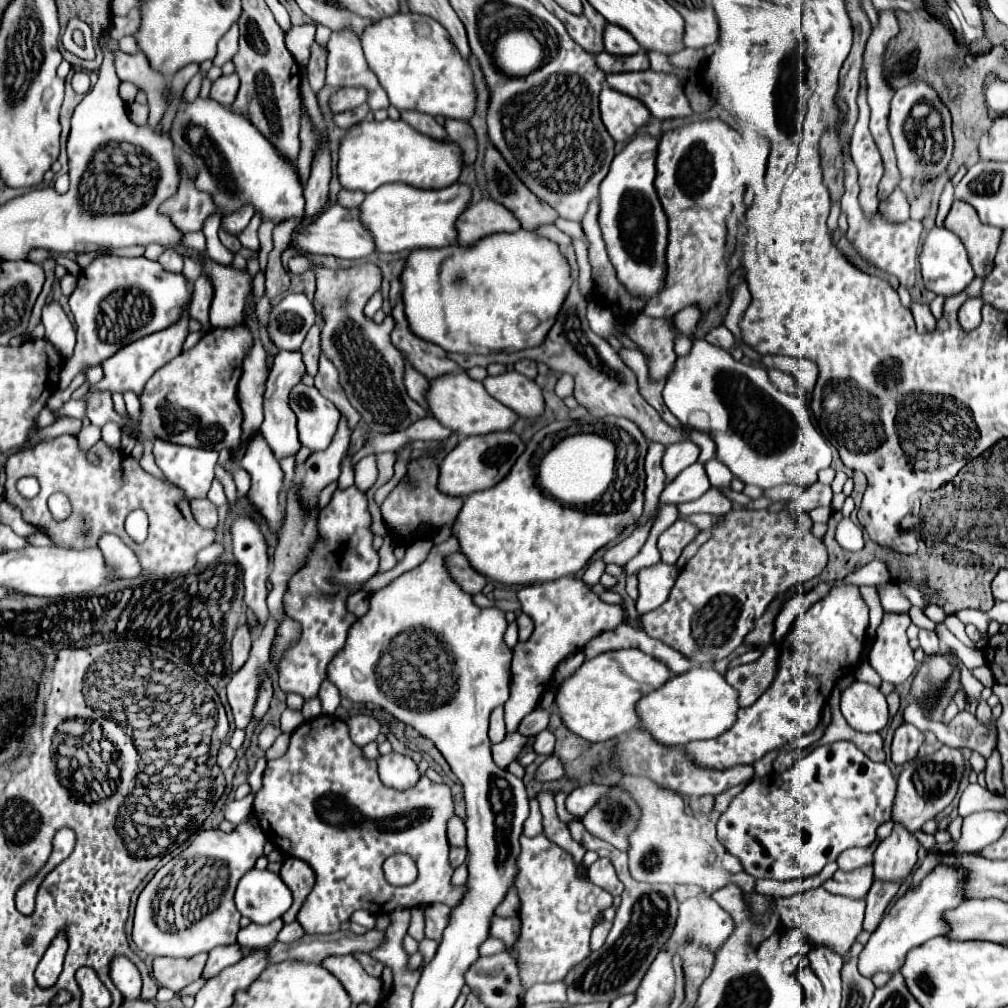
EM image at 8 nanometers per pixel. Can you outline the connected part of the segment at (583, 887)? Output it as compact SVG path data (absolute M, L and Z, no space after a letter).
M544 833L528 839L522 837L522 851L518 857L520 873L516 889L520 895L520 937L512 945L520 953L518 969L528 989L540 981L560 981L572 965L578 965L590 953L590 933L598 915L612 905L612 895L590 881L586 867L578 867L570 853L554 845Z

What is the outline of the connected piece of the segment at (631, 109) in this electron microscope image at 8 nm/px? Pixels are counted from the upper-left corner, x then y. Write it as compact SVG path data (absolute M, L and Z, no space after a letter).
M608 85L600 93L600 113L614 141L630 141L638 129L652 121L652 113L642 101L608 89Z

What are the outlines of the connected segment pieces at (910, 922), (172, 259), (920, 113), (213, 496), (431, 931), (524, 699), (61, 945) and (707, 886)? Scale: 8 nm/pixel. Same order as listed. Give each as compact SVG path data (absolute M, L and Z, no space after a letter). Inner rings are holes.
M944 863L944 865L934 867L920 881L918 887L908 889L902 897L898 897L896 903L888 909L888 913L880 921L878 929L870 935L870 941L864 945L860 959L858 959L860 973L864 973L868 977L872 977L878 971L894 973L904 965L906 953L910 949L924 945L932 937L946 935L950 931L950 925L948 925L944 913L950 909L956 909L958 905L968 901L966 883L968 883L968 877L962 869Z
M162 253L160 259L158 259L158 263L160 263L166 271L170 271L170 273L180 273L184 259L182 259L182 257L176 257L176 253Z
M916 79L910 85L896 91L896 95L892 99L888 127L890 127L890 135L894 139L894 151L896 151L898 169L902 173L902 177L922 179L928 175L944 173L942 169L948 167L948 161L951 160L953 153L952 121L950 121L948 107L942 103L940 95L928 83ZM922 99L932 99L932 101L922 101ZM908 113L910 113L910 117L908 117ZM906 137L912 137L912 145L916 145L916 149L910 145L910 141Z
M214 479L212 481L212 489L210 489L210 501L214 503L214 505L224 505L226 503L226 495L224 495L224 487L222 487L222 483L218 481L218 479Z
M436 903L436 905L428 905L424 907L424 923L426 923L426 937L440 941L442 939L442 931L448 923L448 915L450 915L450 907L444 903Z
M574 577L524 585L518 591L518 601L522 603L522 611L534 619L534 633L528 641L520 641L514 647L512 687L504 711L508 733L518 731L522 719L538 707L546 685L552 681L554 671L564 661L564 657L584 649L592 637L618 627L624 619L622 605L604 603L594 591L590 591L580 579Z
M60 935L52 941L52 945L48 947L46 955L42 957L38 969L36 969L36 981L44 987L52 987L62 971L62 963L64 963L64 955L66 955L66 937Z
M622 777L618 783L640 807L640 819L636 829L628 835L630 873L642 883L668 883L668 885L698 885L706 893L714 893L728 883L736 883L742 889L754 889L756 879L748 873L728 873L722 867L710 867L714 861L714 849L700 837L700 823L694 815L684 811L684 799L678 793L664 791L646 777Z

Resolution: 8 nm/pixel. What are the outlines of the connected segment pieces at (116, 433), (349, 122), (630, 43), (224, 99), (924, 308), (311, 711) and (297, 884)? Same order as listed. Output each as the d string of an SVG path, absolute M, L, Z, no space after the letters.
M106 423L102 427L102 441L106 445L110 445L110 447L120 449L120 429L118 429L116 423Z
M364 103L364 105L360 105L360 107L356 107L354 111L344 111L344 113L338 113L338 115L334 115L334 121L336 121L336 125L340 127L340 129L350 129L350 127L354 127L354 125L358 125L360 121L364 121L364 117L368 115L368 105Z
M606 25L604 29L604 47L612 55L634 55L640 51L636 39L628 31L614 25Z
M236 73L232 75L222 75L218 77L214 83L212 83L212 89L210 89L210 97L214 101L218 101L220 105L224 107L230 107L238 95L238 89L240 89L240 79L236 77Z
M912 303L912 315L916 319L916 327L920 333L930 333L936 329L936 317L932 315L928 305L920 305L920 303Z
M314 697L314 699L308 699L308 701L304 701L302 713L304 713L304 719L318 717L318 715L320 715L320 699L318 699L318 697Z
M286 857L282 863L282 871L280 871L282 881L290 887L292 895L294 895L294 903L292 907L282 915L284 923L292 923L296 921L296 913L300 911L304 899L308 897L308 893L314 889L316 883L316 873L312 871L312 867L308 863L304 863L302 859L294 859L294 857Z

